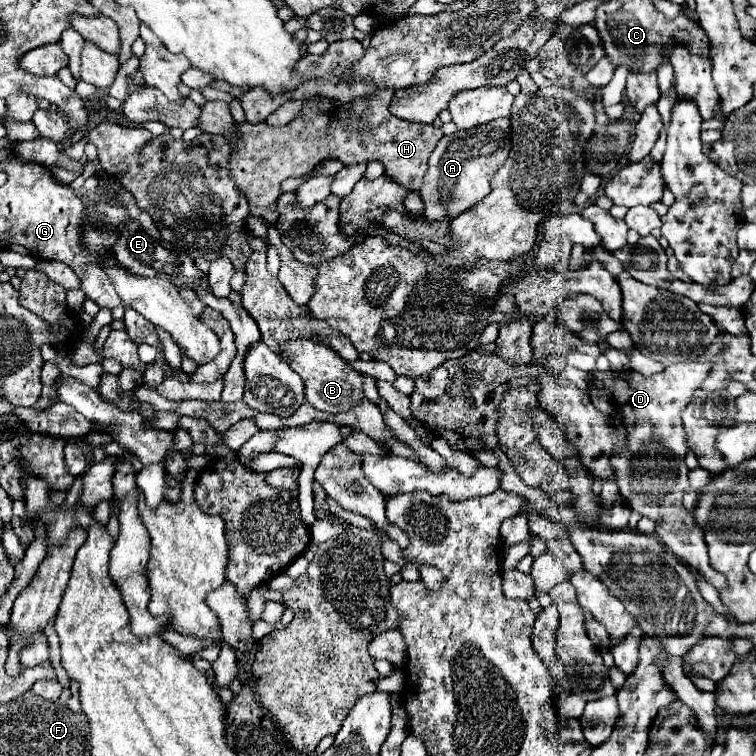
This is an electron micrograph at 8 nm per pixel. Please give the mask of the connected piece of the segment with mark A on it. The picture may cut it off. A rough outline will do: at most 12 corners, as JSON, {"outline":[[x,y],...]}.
{"outline":[[510,121],[442,137],[420,197],[428,223],[490,193],[510,151]]}

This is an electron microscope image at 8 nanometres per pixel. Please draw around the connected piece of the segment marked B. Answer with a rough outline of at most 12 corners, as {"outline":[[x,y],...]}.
{"outline":[[290,341],[282,359],[306,401],[344,413],[364,399],[362,375],[332,349]]}

